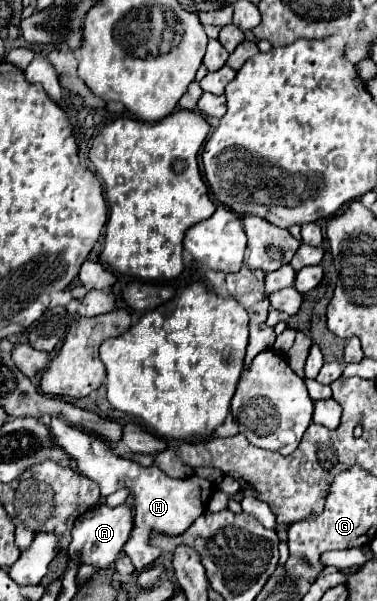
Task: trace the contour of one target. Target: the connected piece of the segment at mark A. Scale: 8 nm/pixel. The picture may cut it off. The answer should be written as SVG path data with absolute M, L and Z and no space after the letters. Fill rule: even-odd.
M101 501L93 509L87 509L87 513L77 517L75 527L71 531L73 541L69 545L69 555L75 555L77 551L81 551L79 563L89 563L89 565L95 565L97 569L105 569L117 559L119 551L123 549L123 545L131 533L131 527L133 527L131 505L123 503L117 507L109 507L105 501Z

